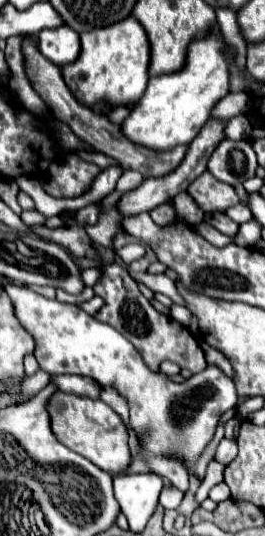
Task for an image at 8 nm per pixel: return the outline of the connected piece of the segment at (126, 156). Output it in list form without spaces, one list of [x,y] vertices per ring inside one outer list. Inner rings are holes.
[[[26,39],[24,41],[24,47],[22,47],[22,53],[24,53],[24,63],[26,63],[26,75],[28,79],[32,81],[34,89],[38,91],[38,95],[44,99],[46,107],[50,109],[50,113],[60,119],[62,123],[70,125],[70,129],[86,143],[90,143],[98,153],[104,153],[108,157],[114,157],[116,161],[120,161],[120,165],[124,169],[136,169],[140,171],[144,177],[162,177],[162,175],[168,175],[170,171],[174,171],[178,167],[178,163],[184,159],[186,155],[186,145],[178,145],[170,151],[148,151],[146,147],[142,145],[136,145],[132,143],[130,139],[126,139],[120,131],[120,125],[112,123],[108,117],[104,115],[98,115],[94,111],[90,111],[88,107],[84,107],[82,103],[78,103],[78,99],[72,95],[72,91],[66,87],[64,79],[62,79],[62,71],[58,65],[50,63],[40,51],[38,47]]]

